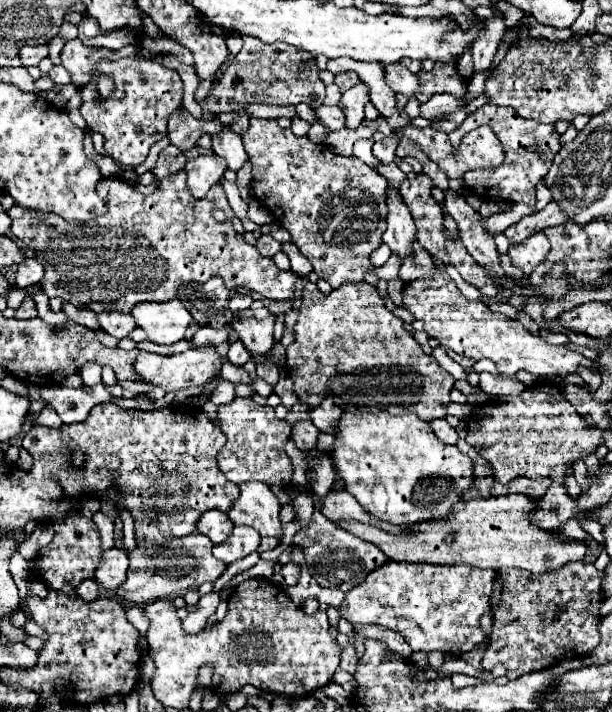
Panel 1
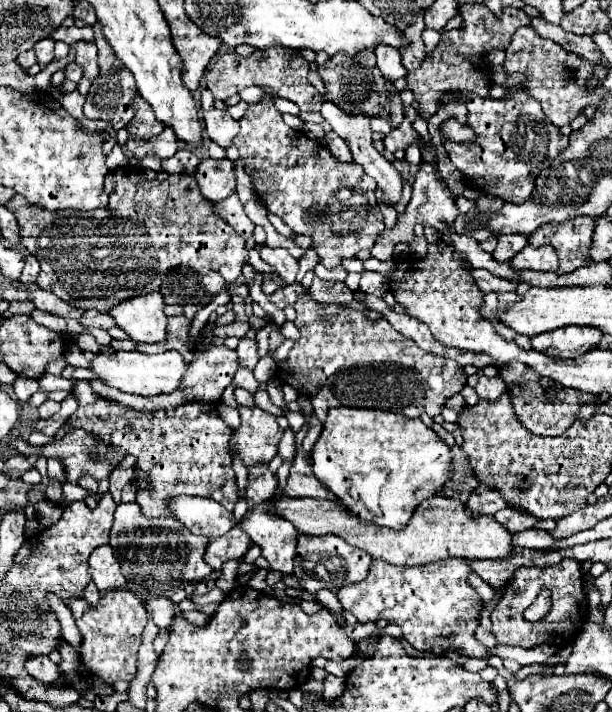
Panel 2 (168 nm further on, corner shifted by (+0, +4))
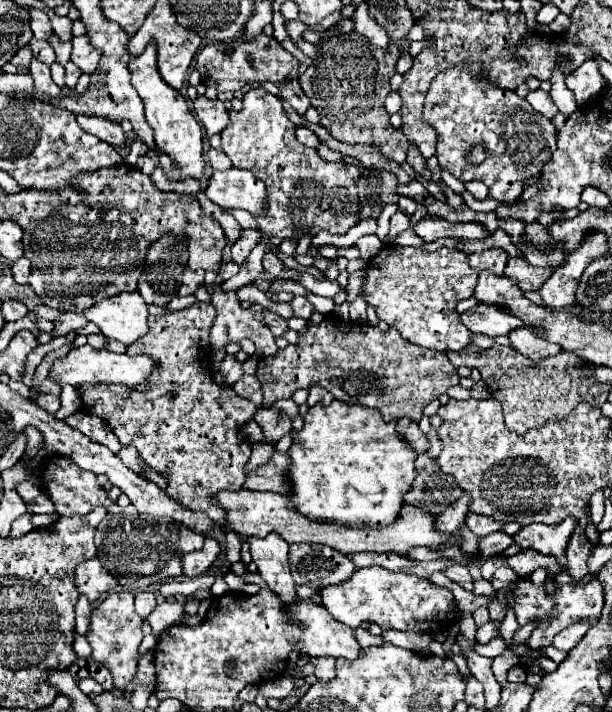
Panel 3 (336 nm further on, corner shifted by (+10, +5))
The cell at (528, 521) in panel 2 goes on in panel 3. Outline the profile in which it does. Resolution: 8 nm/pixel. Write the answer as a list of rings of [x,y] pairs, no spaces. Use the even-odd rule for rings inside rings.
[[[467,513],[467,527],[481,539],[481,537],[487,537],[489,533],[493,533],[493,531],[501,531],[503,523],[497,523],[489,517],[477,517],[473,513]]]

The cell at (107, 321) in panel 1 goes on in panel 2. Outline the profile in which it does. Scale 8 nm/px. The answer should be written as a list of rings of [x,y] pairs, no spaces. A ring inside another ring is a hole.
[[[87,310],[79,322],[85,328],[103,328],[103,330],[109,330],[109,328],[115,326],[115,320],[111,318],[111,314],[101,314],[97,310]]]

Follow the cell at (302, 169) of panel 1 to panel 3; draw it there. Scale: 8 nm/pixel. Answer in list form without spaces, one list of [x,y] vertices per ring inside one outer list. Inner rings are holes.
[[[253,89],[243,97],[241,111],[229,111],[229,125],[221,131],[223,151],[231,159],[233,167],[251,171],[265,183],[269,193],[269,213],[257,219],[257,225],[267,239],[263,245],[255,245],[241,271],[221,283],[225,291],[239,289],[257,279],[263,271],[263,255],[277,251],[279,243],[295,233],[317,235],[321,229],[341,235],[357,223],[357,177],[359,169],[347,163],[323,161],[315,149],[301,145],[295,139],[295,125],[287,119],[279,97],[265,89]]]

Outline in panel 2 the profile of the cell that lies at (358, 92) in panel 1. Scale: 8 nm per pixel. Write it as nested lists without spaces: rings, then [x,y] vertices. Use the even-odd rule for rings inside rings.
[[[325,100],[321,106],[321,116],[331,124],[331,128],[349,144],[353,162],[359,164],[367,176],[375,178],[377,188],[381,190],[381,194],[387,196],[387,206],[395,206],[401,200],[401,188],[403,188],[403,180],[401,174],[395,170],[395,166],[373,148],[373,140],[371,140],[371,128],[369,128],[369,118],[365,114],[349,114],[345,112],[341,106],[335,106],[333,102]]]

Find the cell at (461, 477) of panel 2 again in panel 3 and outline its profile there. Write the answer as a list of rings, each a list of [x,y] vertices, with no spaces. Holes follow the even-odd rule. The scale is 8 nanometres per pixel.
[[[425,453],[415,459],[415,467],[417,477],[409,493],[405,493],[405,505],[413,505],[431,515],[439,515],[445,511],[445,507],[463,495],[453,477],[441,473],[439,465]]]

